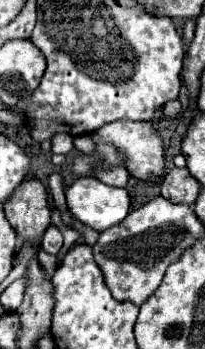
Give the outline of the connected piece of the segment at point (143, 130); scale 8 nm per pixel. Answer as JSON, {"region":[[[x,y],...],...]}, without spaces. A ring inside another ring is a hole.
{"region":[[[114,121],[114,123],[108,123],[106,127],[100,127],[92,135],[92,139],[96,143],[98,143],[98,139],[106,139],[106,143],[114,143],[116,147],[122,147],[122,151],[126,151],[126,159],[130,159],[130,167],[126,167],[126,169],[130,171],[132,177],[144,179],[150,185],[156,185],[158,179],[162,177],[164,145],[162,145],[160,135],[152,127],[152,123],[146,123],[146,121]]]}

